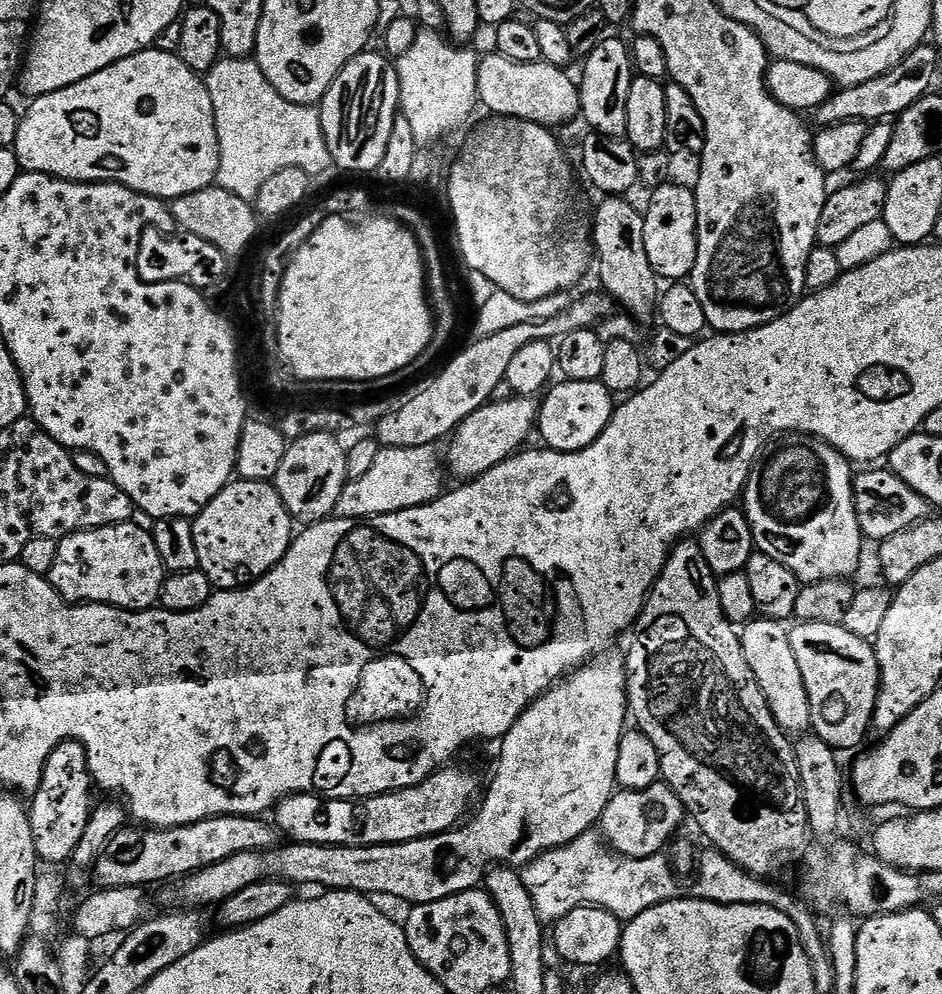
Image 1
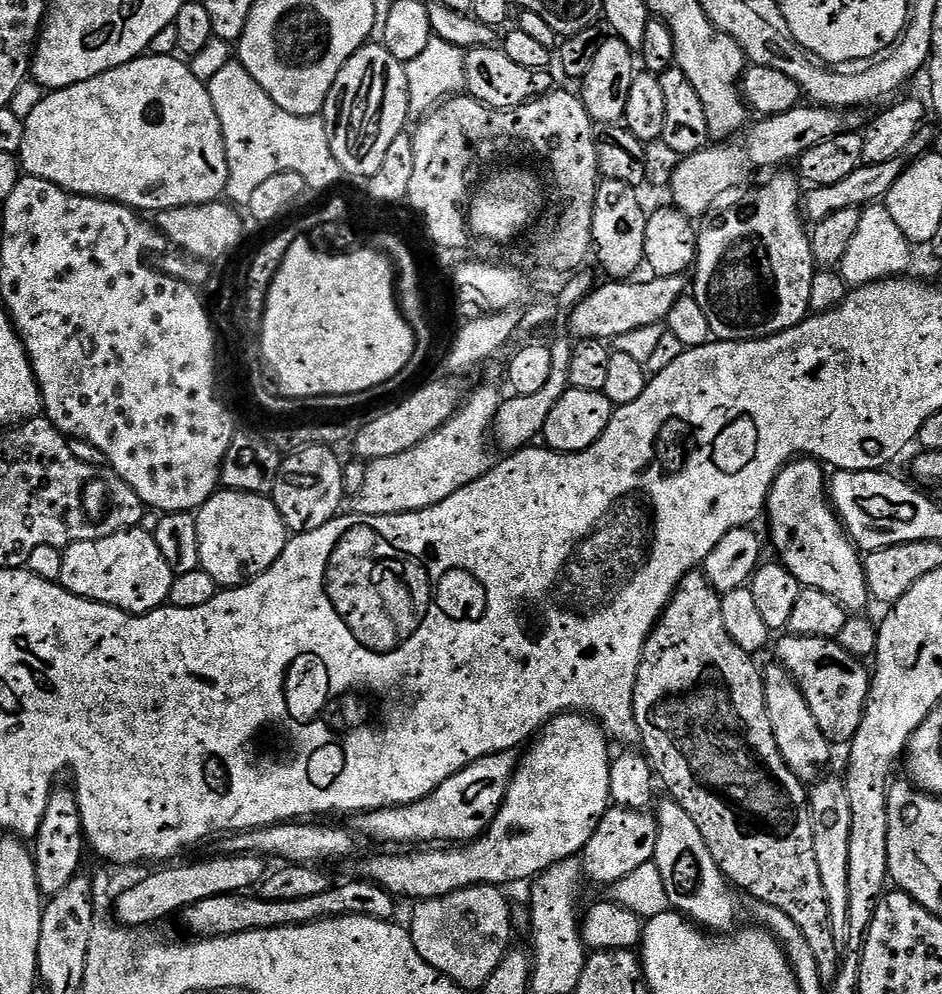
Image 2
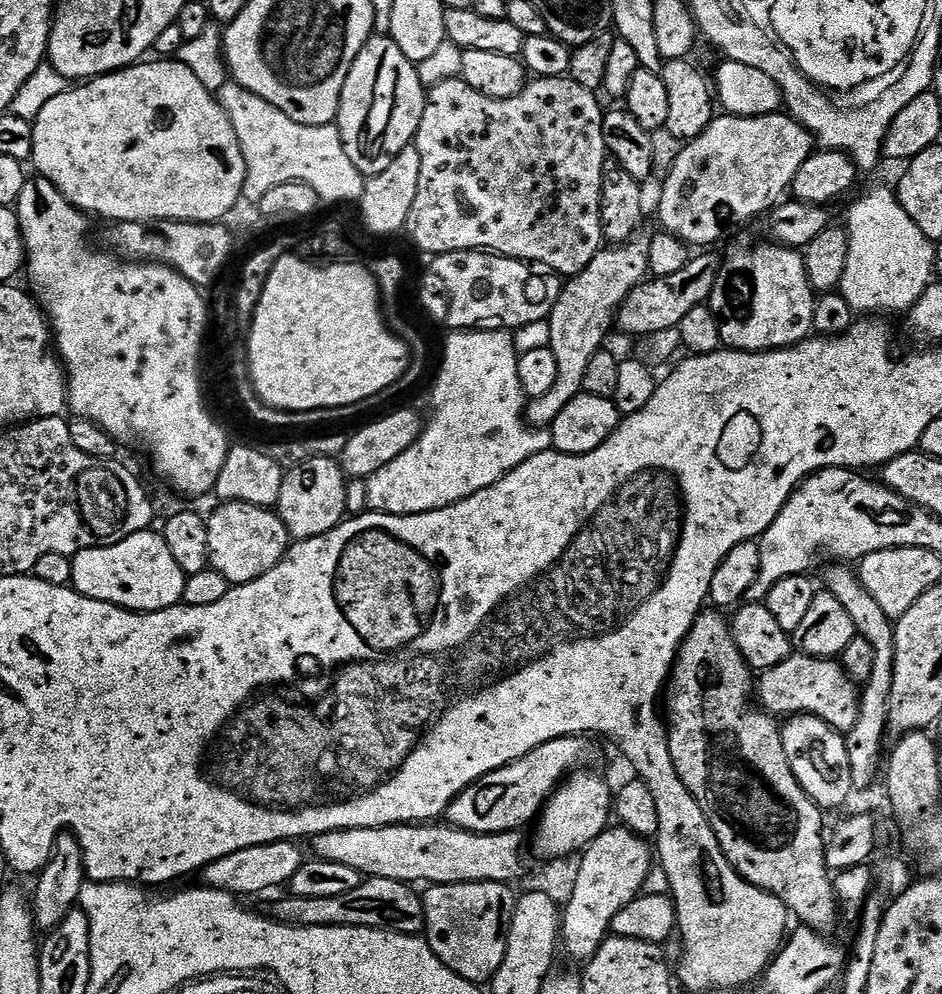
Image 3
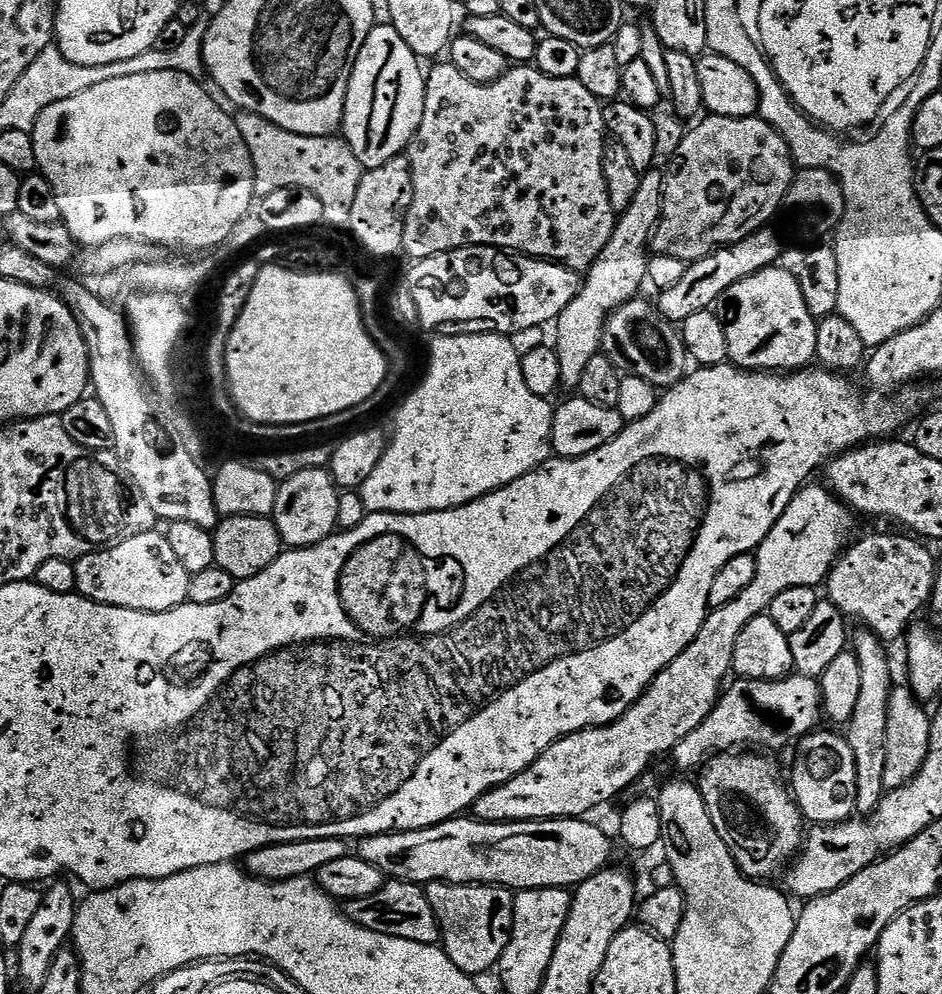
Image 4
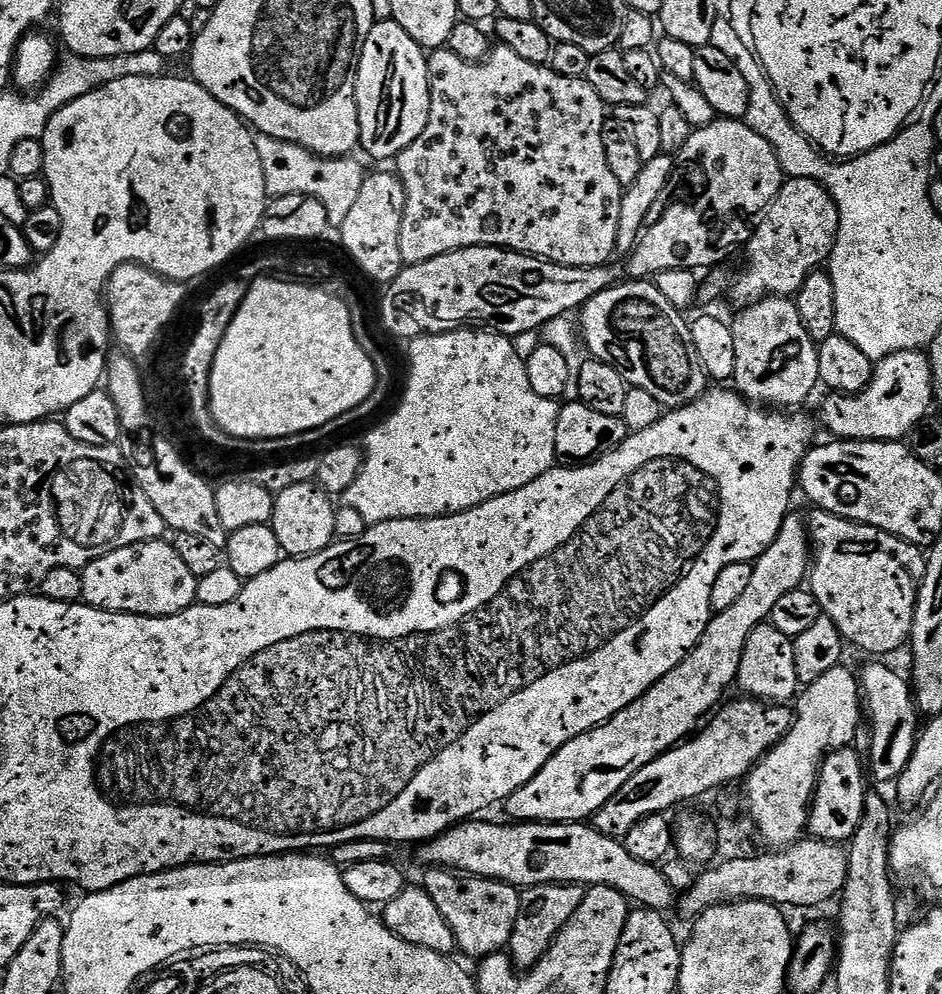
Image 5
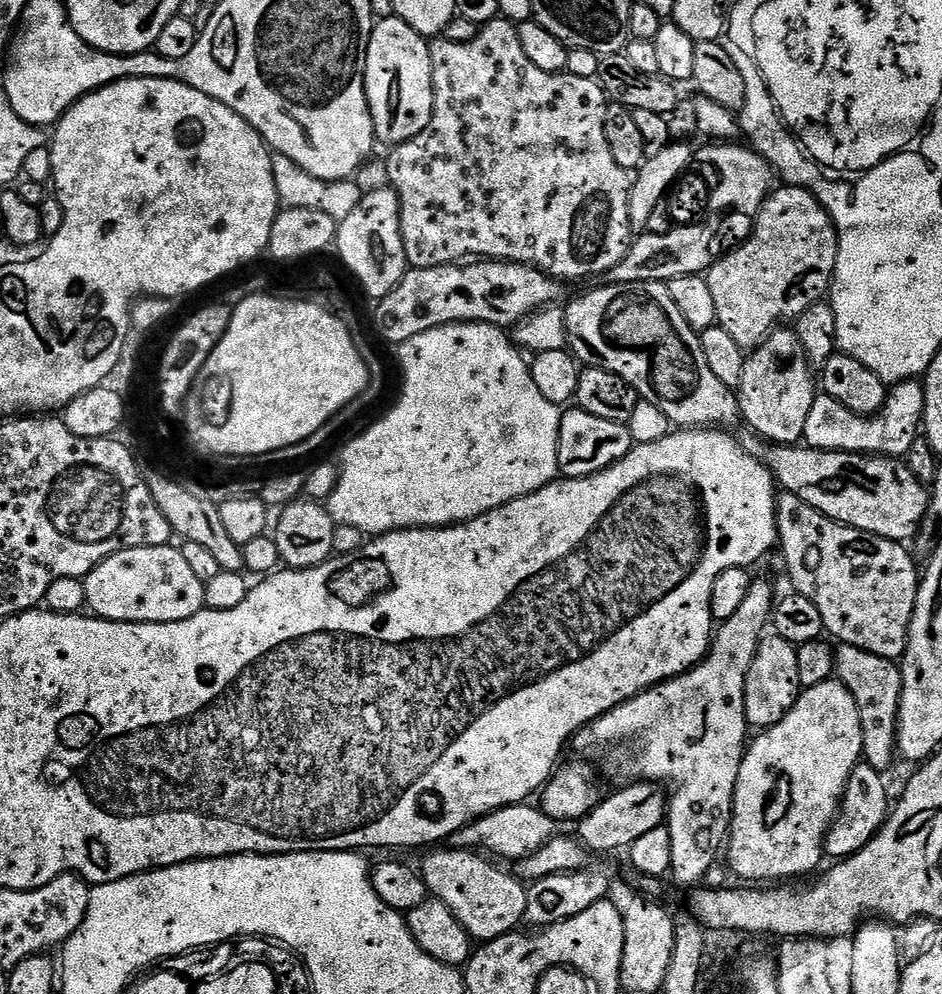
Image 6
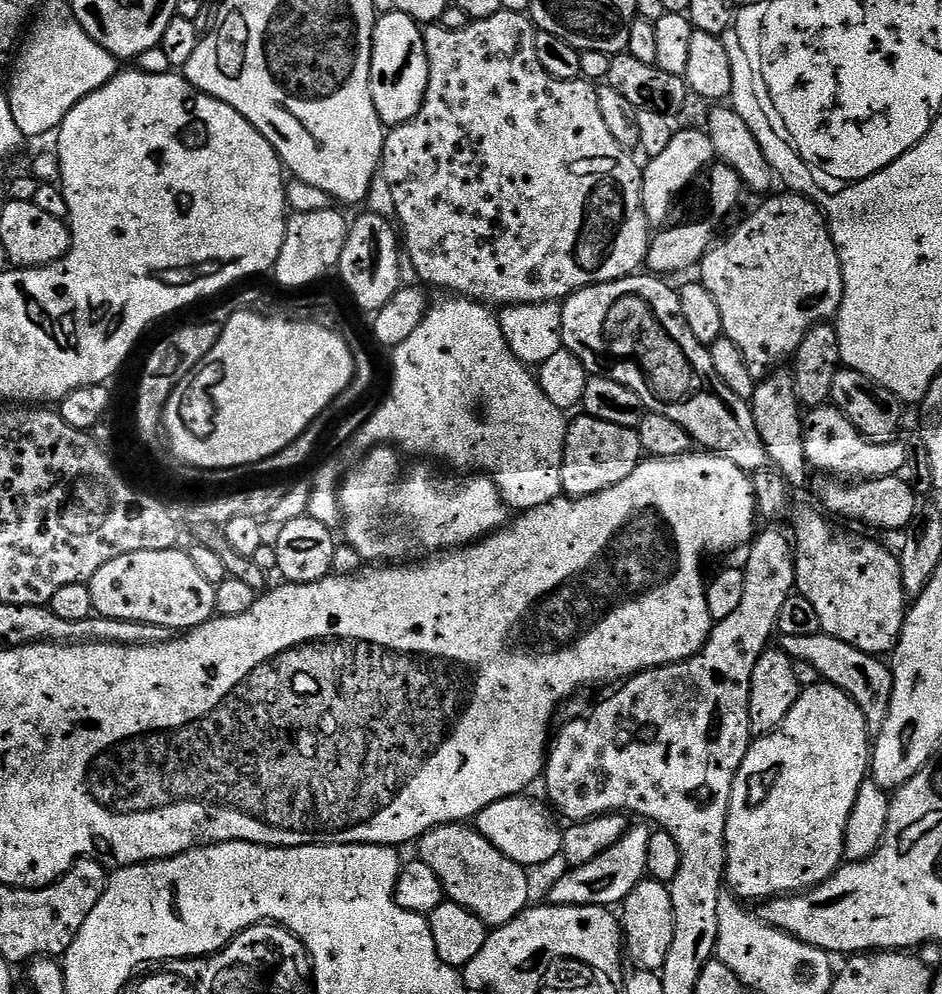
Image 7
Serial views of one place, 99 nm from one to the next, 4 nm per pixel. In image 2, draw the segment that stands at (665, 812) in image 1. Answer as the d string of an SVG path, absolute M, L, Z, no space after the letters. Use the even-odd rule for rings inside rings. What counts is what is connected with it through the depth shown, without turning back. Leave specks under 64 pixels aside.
M609 807L596 824L594 834L582 853L583 873L596 884L611 886L634 874L638 866L653 863L656 858L660 823L651 811L638 808Z

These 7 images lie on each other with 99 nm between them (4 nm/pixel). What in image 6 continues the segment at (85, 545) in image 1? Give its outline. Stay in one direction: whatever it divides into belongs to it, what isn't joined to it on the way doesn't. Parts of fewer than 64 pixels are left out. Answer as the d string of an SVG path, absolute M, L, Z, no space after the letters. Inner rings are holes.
M163 544L149 548L124 548L110 558L106 558L88 576L83 577L86 590L86 605L91 615L101 620L113 620L121 624L165 624L166 622L182 622L186 618L194 618L194 614L203 612L204 585L190 570L186 558L182 558L179 547Z

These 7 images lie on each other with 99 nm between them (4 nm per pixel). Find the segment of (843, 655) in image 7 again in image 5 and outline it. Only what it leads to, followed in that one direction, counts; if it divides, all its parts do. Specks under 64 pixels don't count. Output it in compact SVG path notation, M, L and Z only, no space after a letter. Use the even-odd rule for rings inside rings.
M872 662L864 668L864 673L859 673L858 679L862 689L862 700L866 705L866 716L872 719L872 764L870 760L870 772L873 777L877 776L880 780L899 781L900 776L910 766L910 760L916 750L916 743L920 739L922 731L921 713L916 707L916 697L914 688L907 679L904 680L891 668L888 662Z

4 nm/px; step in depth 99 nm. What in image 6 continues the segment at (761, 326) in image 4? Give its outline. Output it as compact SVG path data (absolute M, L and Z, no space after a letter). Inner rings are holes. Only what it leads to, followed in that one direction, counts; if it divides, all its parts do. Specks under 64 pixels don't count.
M781 326L769 334L761 342L760 347L745 359L742 382L738 389L738 412L742 420L745 420L762 439L769 440L769 445L791 444L796 446L803 441L806 418L810 415L810 406L814 406L817 395L818 380L802 350L802 342L798 342L796 333L791 327Z

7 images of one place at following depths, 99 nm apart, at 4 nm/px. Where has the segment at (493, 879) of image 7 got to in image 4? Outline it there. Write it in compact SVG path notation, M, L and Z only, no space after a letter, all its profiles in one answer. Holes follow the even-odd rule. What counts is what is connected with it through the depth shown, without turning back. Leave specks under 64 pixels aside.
M429 884L426 891L440 923L440 944L450 962L473 978L480 978L491 968L493 971L510 942L514 922L513 893L490 884Z

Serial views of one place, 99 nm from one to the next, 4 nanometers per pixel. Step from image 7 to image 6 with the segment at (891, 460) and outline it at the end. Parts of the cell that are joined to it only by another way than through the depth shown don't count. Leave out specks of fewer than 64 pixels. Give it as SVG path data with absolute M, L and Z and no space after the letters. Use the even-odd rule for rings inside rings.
M919 379L901 380L888 388L884 405L871 416L856 416L842 402L817 395L806 418L803 443L827 452L861 452L863 456L907 457L910 446L921 435L924 418L924 386Z

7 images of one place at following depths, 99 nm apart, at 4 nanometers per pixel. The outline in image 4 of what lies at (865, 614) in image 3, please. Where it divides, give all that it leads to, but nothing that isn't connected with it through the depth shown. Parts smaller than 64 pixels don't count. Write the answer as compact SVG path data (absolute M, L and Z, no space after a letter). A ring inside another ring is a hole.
M867 630L853 635L850 640L851 651L858 658L858 666L862 669L862 687L858 693L858 703L854 706L854 714L846 725L846 739L850 750L854 750L854 766L858 774L858 798L856 811L867 818L875 813L882 802L886 791L886 720L888 703L894 687L892 681L892 664L888 661L885 641L880 640Z

